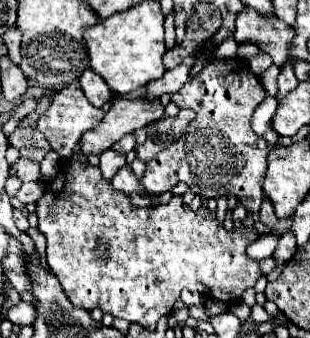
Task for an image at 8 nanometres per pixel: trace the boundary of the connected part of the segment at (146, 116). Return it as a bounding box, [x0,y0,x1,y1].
[79,99,165,155]

